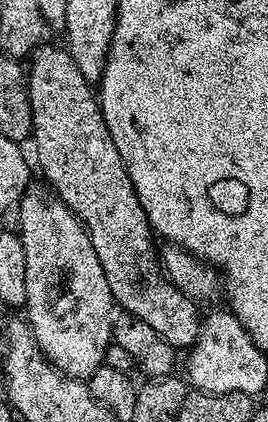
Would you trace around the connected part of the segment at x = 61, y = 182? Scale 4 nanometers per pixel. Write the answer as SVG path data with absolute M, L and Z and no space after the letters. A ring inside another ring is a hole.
M48 46L37 47L26 67L32 114L30 139L31 142L36 142L36 159L40 162L41 173L44 174L43 182L51 188L57 199L62 200L79 217L87 229L94 245L94 253L98 253L106 285L110 285L115 306L121 312L146 321L146 325L150 325L150 329L154 329L154 333L158 333L158 337L162 337L162 341L170 346L177 349L191 348L200 332L202 318L202 311L196 308L199 307L197 300L182 293L162 274L162 267L158 262L158 247L156 251L157 240L148 223L146 209L142 209L142 201L138 201L138 193L134 193L130 173L126 173L126 165L122 165L118 145L114 145L114 137L110 137L110 129L106 129L106 121L100 112L100 101L93 84L88 83L86 77L82 77L82 69L74 65L68 50L63 46Z

